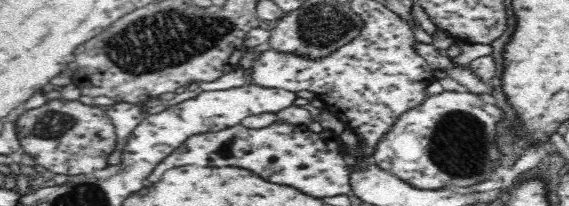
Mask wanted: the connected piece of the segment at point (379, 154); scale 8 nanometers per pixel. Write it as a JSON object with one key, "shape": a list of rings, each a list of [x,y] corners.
{"shape":[[[443,91],[428,95],[420,104],[396,119],[390,130],[370,150],[370,158],[377,167],[419,189],[438,190],[450,185],[460,188],[474,186],[488,180],[501,164],[503,154],[499,148],[501,141],[498,134],[501,134],[500,126],[506,117],[501,108],[484,102],[480,95],[470,91]]]}

